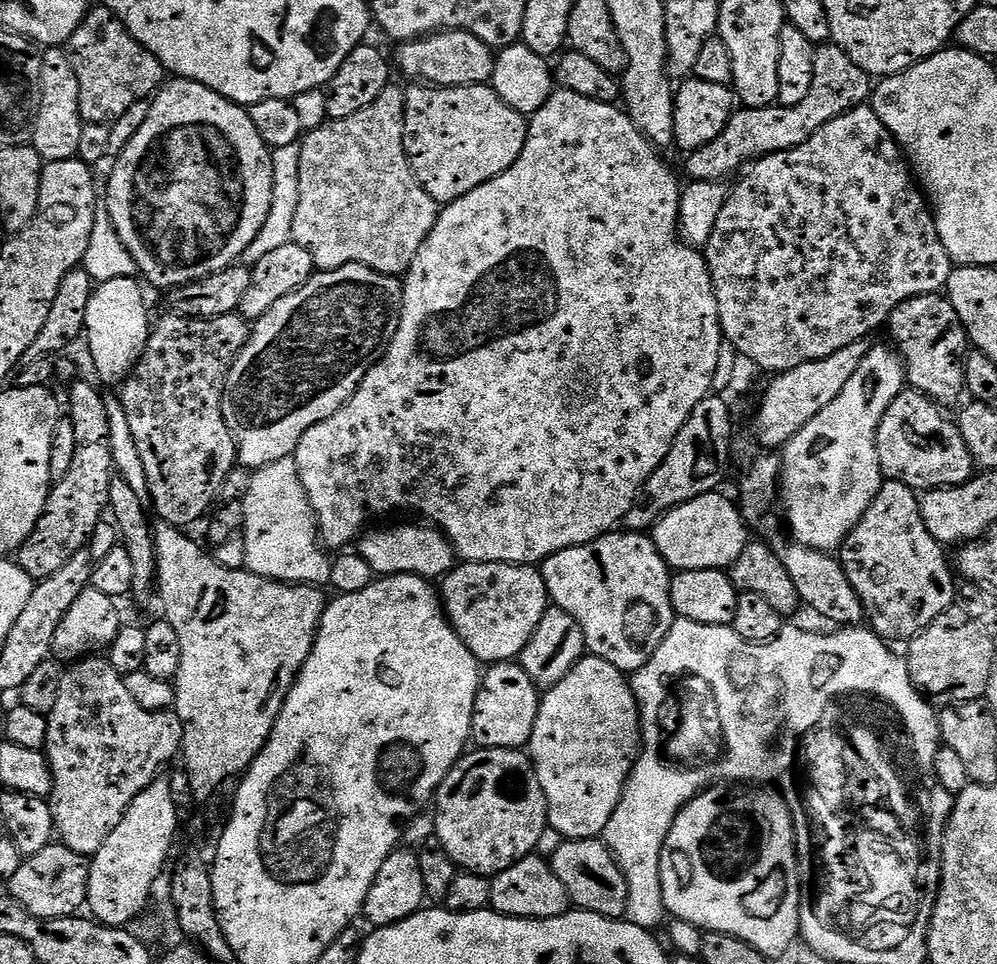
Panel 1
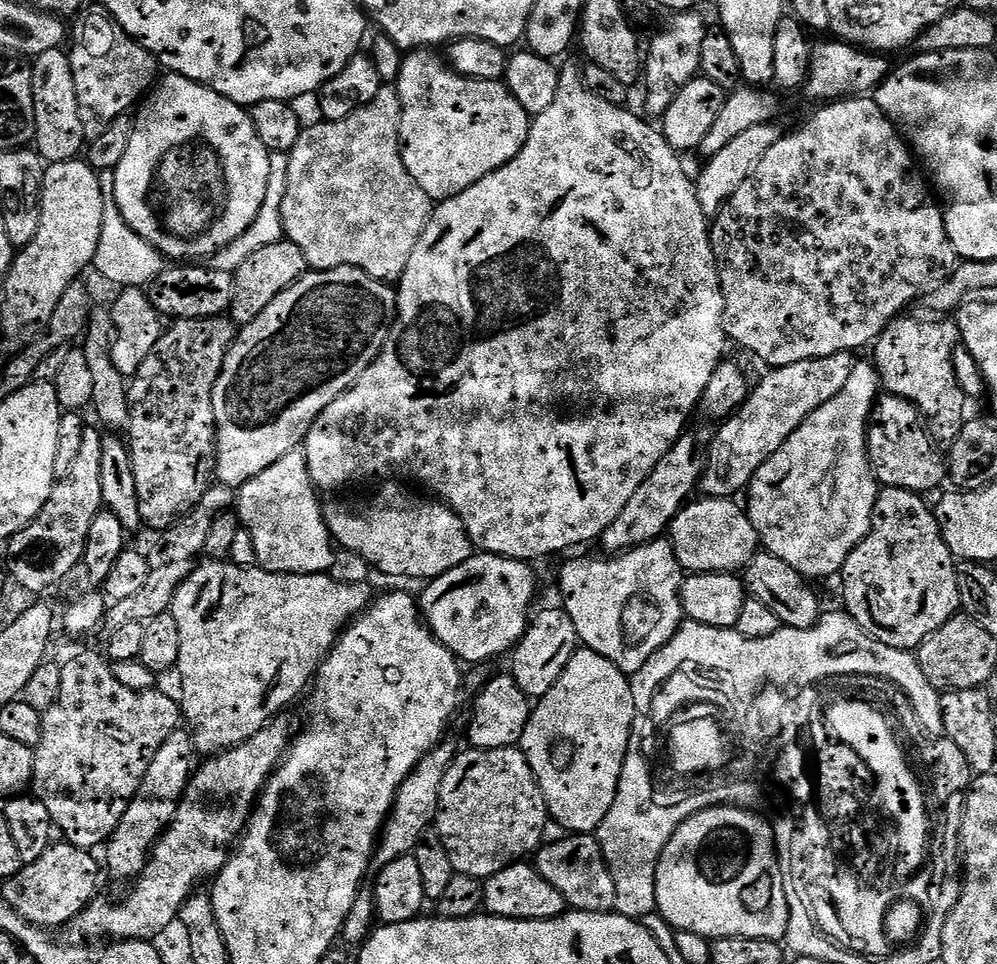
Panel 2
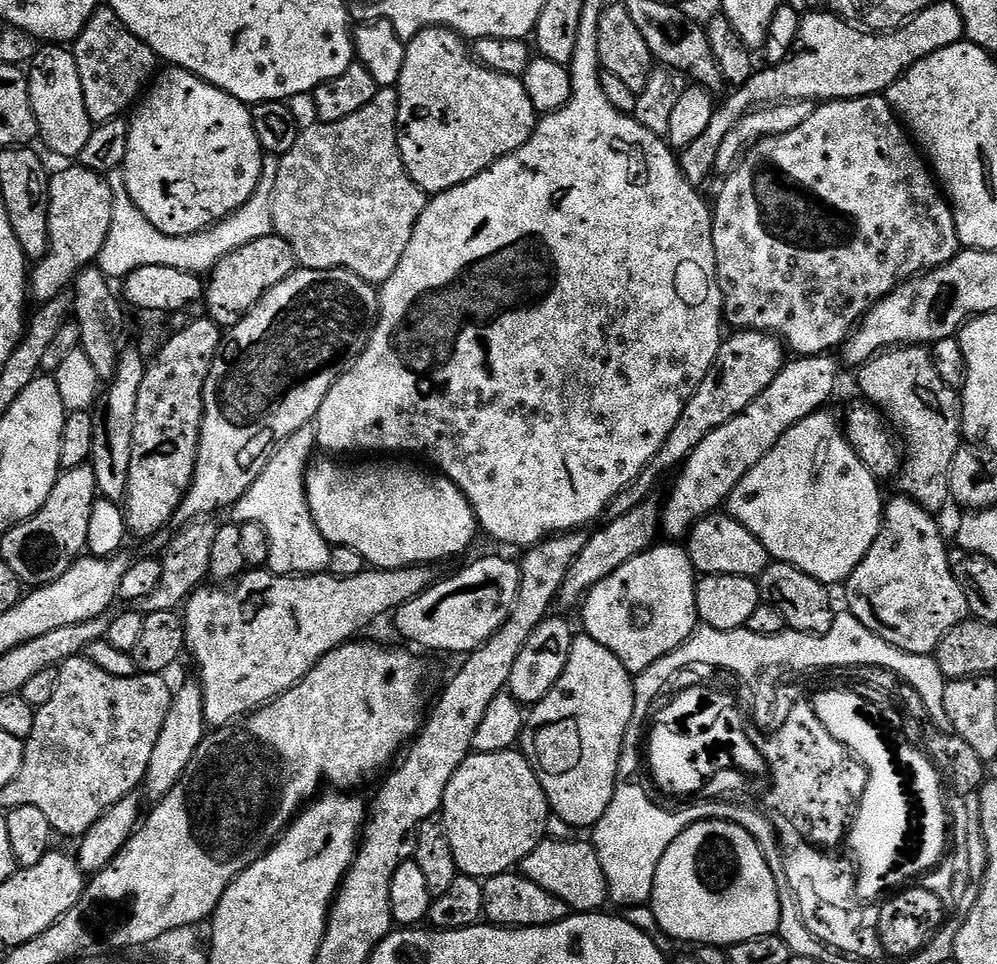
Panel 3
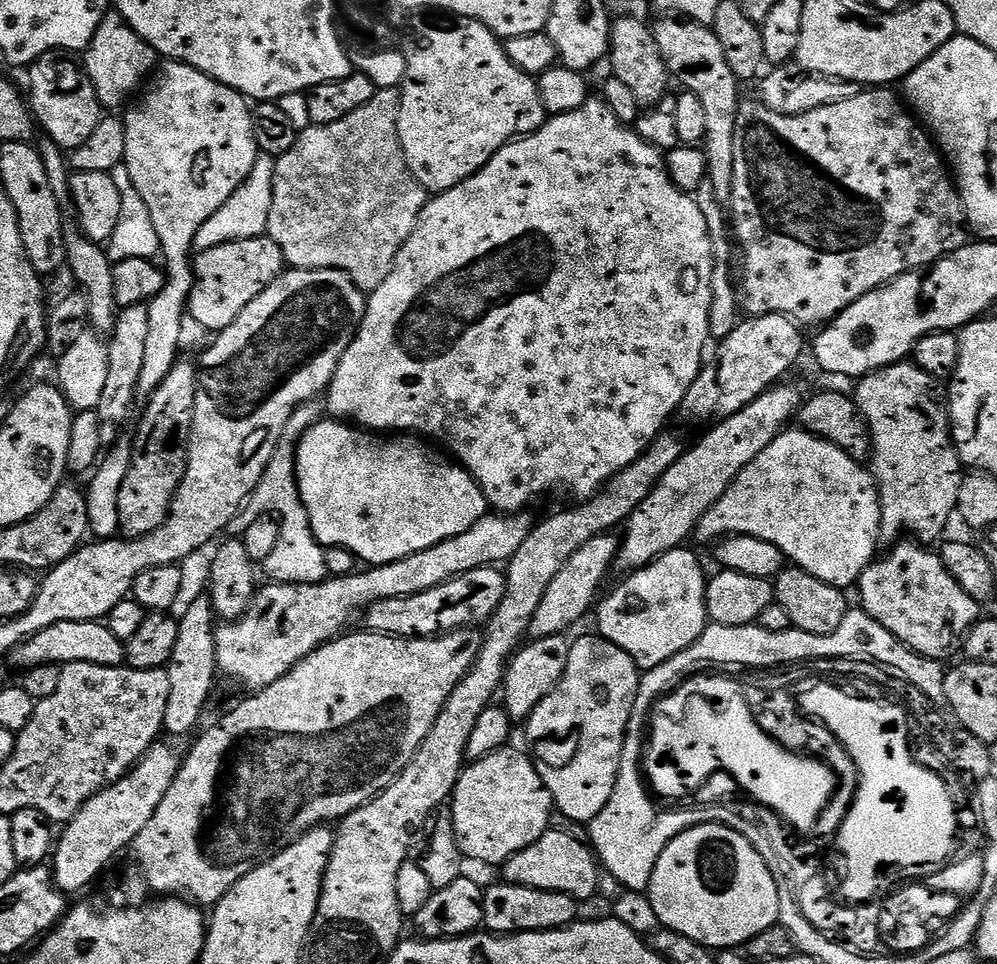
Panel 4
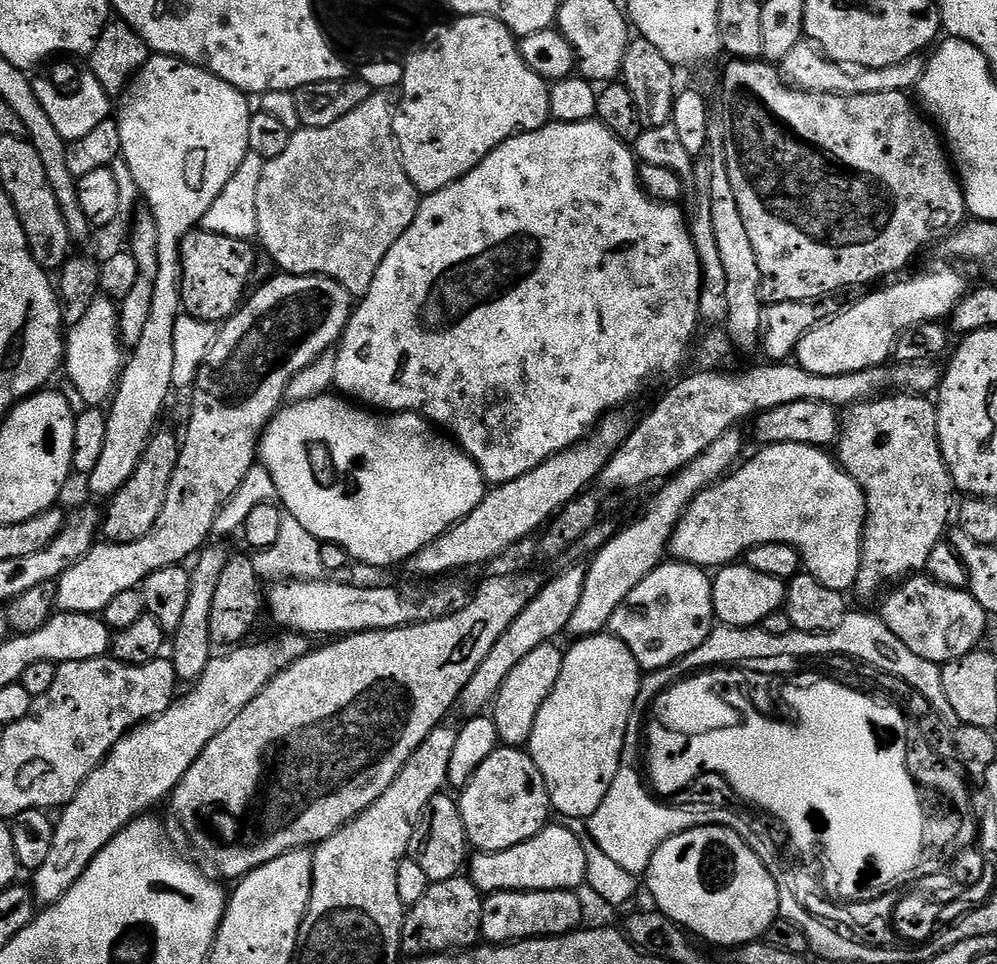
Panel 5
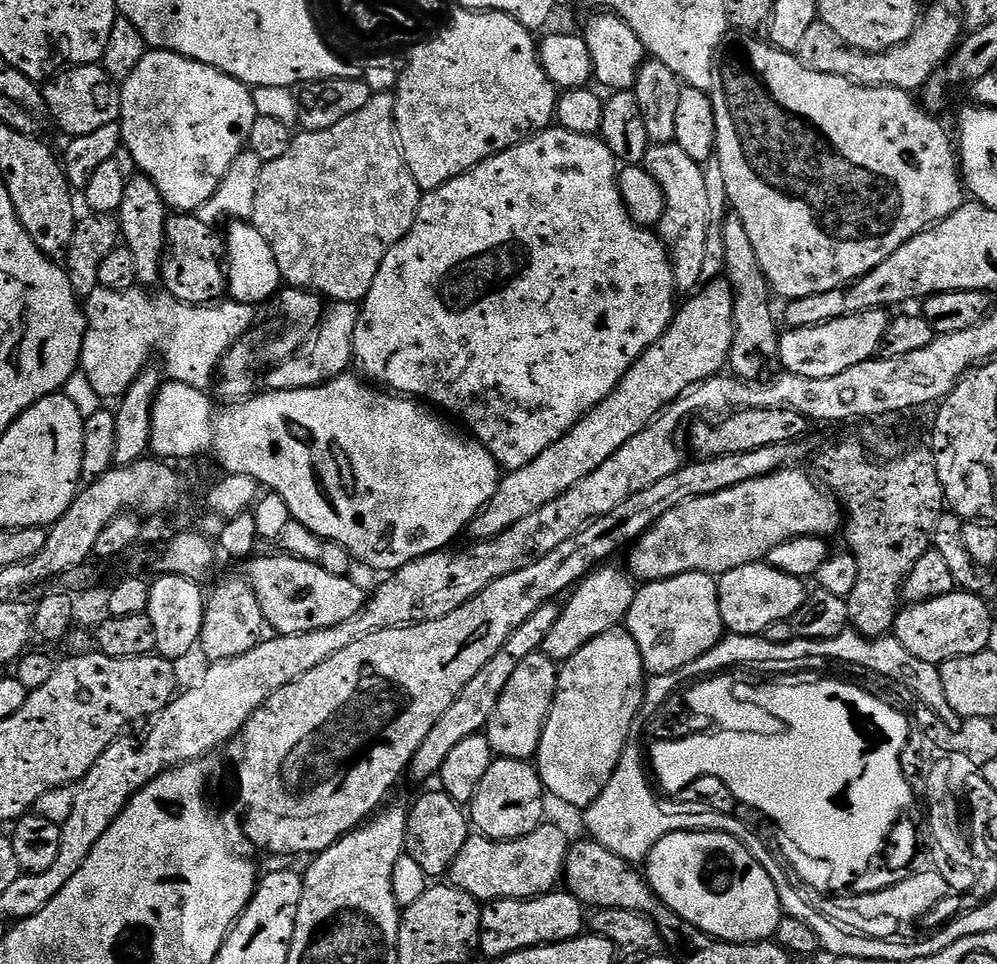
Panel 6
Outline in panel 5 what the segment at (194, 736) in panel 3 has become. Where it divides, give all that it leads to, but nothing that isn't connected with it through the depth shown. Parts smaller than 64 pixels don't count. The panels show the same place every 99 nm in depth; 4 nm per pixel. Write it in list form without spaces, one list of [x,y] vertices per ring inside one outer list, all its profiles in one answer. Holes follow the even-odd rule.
[[[205,547],[191,565],[190,598],[186,598],[186,611],[182,613],[182,622],[178,622],[176,631],[170,640],[170,659],[176,671],[177,681],[180,682],[199,680],[214,655],[214,645],[210,638],[210,609],[214,606],[214,593],[218,590],[222,570],[226,570],[230,552],[229,549],[212,547]]]

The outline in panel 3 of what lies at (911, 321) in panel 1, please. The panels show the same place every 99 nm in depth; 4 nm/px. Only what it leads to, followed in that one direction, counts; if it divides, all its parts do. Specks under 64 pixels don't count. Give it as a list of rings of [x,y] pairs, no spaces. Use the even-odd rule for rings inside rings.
[[[897,346],[878,352],[874,358],[859,365],[857,372],[860,372],[856,376],[856,384],[860,387],[859,395],[868,400],[875,408],[879,408],[890,421],[891,427],[898,430],[902,437],[906,455],[903,457],[902,467],[898,473],[899,491],[918,501],[929,512],[939,513],[939,508],[944,503],[949,503],[950,466],[954,462],[954,454],[958,454],[958,450],[962,446],[960,392],[946,386],[946,382],[942,382],[942,377],[938,375],[938,369],[934,367],[931,351],[924,346]]]

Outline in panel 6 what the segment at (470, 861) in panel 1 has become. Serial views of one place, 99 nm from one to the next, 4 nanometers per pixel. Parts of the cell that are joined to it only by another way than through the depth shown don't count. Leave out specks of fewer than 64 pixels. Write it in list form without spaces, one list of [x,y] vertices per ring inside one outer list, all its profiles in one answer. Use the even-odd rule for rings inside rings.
[[[493,759],[470,805],[471,827],[479,835],[489,836],[492,840],[522,838],[545,823],[544,800],[544,783],[540,781],[539,771],[529,761]]]

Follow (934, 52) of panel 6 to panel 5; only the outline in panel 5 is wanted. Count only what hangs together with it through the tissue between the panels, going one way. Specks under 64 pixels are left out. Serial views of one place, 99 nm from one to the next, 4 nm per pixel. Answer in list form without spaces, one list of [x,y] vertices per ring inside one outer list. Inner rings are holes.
[[[802,39],[786,58],[778,62],[784,83],[800,92],[834,94],[835,96],[861,96],[862,94],[911,93],[919,85],[924,73],[925,61],[919,55],[911,56],[906,62],[885,68],[859,68],[853,64],[839,64],[829,60],[824,51],[810,39]]]

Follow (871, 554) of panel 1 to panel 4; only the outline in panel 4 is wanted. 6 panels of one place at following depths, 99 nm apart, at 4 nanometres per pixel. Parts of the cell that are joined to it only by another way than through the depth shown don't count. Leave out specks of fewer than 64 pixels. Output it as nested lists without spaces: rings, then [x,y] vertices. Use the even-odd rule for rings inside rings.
[[[900,542],[889,552],[892,553],[881,555],[860,575],[859,607],[910,650],[931,660],[947,661],[947,656],[961,647],[965,634],[981,619],[981,605],[962,590],[935,551],[916,542]]]

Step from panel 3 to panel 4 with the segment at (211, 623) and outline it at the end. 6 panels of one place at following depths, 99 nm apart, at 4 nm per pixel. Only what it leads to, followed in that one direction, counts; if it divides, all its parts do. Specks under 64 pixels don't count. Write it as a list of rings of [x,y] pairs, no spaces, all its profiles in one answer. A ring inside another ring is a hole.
[[[485,514],[481,520],[474,522],[466,534],[450,538],[446,542],[438,542],[430,546],[430,550],[418,550],[418,554],[410,554],[410,558],[402,558],[398,562],[378,564],[357,570],[351,576],[334,576],[323,580],[320,584],[278,584],[268,582],[257,591],[248,613],[239,620],[224,622],[216,630],[216,666],[221,677],[229,676],[237,680],[247,690],[259,690],[278,682],[302,658],[306,658],[314,649],[322,647],[330,640],[335,640],[349,627],[348,623],[356,615],[363,613],[371,604],[382,602],[386,598],[406,598],[414,594],[422,594],[426,590],[434,590],[434,586],[442,586],[455,576],[466,574],[475,568],[490,568],[507,562],[526,542],[528,531],[532,528],[533,517],[528,514]]]

